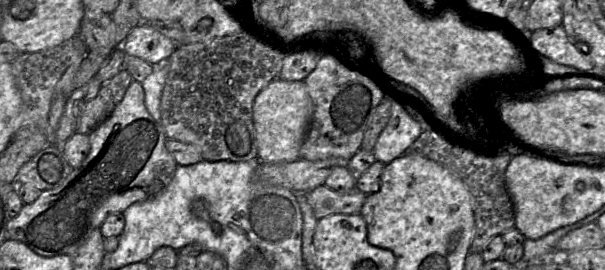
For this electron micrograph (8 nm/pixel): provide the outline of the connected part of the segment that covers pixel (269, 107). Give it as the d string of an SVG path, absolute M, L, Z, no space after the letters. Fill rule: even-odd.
M274 79L259 92L253 104L257 158L267 163L299 160L300 148L309 129L312 115L313 103L304 81Z

